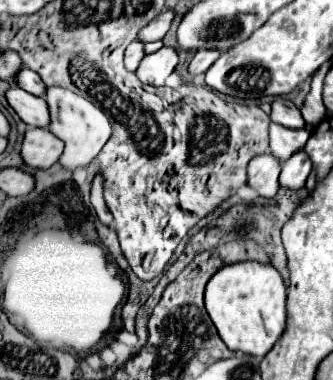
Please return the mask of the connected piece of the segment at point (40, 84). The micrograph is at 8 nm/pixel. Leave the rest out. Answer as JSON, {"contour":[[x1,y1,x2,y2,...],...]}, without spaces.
{"contour":[[22,67,22,71,18,73,16,85,22,87,24,91,36,95,36,97,44,97,44,95,46,95,46,85,44,85,44,81,40,79,40,75,34,73,34,71,30,71,30,69,26,69,26,67]]}

